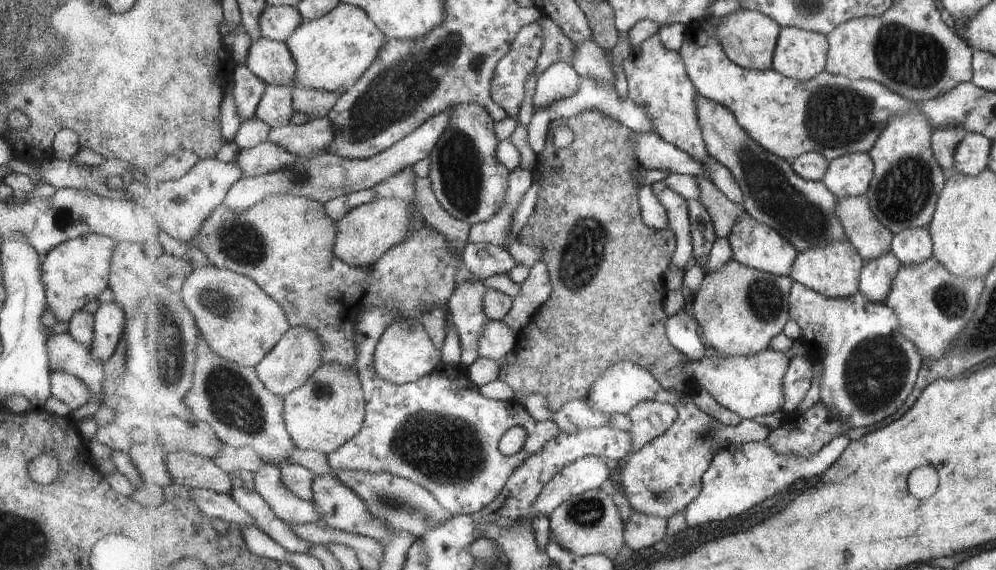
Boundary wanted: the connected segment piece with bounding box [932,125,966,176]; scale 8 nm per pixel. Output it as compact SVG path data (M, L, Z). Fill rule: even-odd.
M959 125L939 127L932 132L932 149L937 164L944 170L946 176L953 173L953 152L955 152L956 144L964 138L965 133L964 128Z

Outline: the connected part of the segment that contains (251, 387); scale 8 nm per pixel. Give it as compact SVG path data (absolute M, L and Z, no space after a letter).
M201 332L199 336L194 383L186 403L198 418L215 429L223 444L252 448L266 464L289 464L297 446L287 428L284 397L274 395L261 382L256 369L220 357Z

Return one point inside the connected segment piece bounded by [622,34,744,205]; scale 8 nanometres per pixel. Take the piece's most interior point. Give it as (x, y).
(658, 81)

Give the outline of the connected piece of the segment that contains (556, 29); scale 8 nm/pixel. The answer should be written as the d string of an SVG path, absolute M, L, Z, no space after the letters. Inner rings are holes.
M541 16L539 21L544 26L544 45L535 70L536 80L556 62L563 61L573 65L576 53L575 43L555 20L549 16Z

